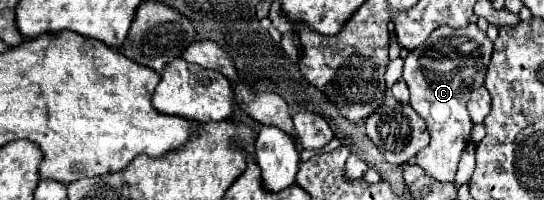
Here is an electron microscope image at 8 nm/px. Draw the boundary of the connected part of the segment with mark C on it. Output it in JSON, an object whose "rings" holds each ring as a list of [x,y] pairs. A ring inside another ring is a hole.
{"rings":[[[471,23],[469,27],[461,27],[461,29],[453,29],[449,25],[443,25],[443,27],[435,29],[431,33],[431,37],[423,45],[419,45],[419,49],[409,51],[409,55],[405,57],[403,79],[405,79],[405,83],[409,85],[409,91],[411,91],[411,107],[425,119],[427,129],[431,133],[431,143],[417,155],[417,165],[429,177],[435,177],[441,183],[449,183],[449,181],[455,179],[459,157],[471,141],[473,121],[467,113],[467,101],[469,101],[473,89],[479,89],[483,85],[491,53],[493,53],[493,43],[489,41],[487,33],[483,33],[475,23]]]}

